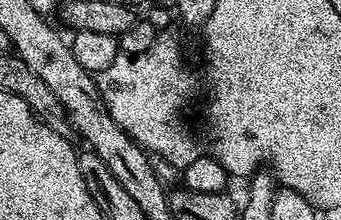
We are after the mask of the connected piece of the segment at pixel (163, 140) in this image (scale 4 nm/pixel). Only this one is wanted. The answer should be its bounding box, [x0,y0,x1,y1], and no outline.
[96,36,200,171]

